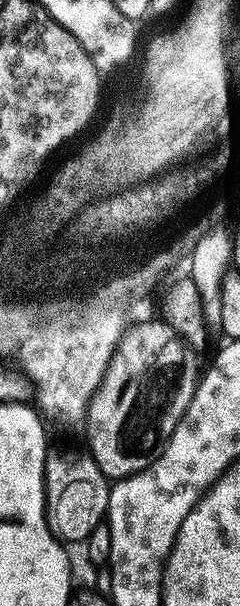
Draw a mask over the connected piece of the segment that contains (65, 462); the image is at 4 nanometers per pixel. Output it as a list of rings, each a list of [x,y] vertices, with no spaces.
[[[64,451],[52,452],[45,458],[44,489],[45,518],[48,527],[57,538],[68,541],[87,540],[95,523],[99,520],[96,513],[98,501],[103,498],[108,487],[107,478],[89,454]]]

